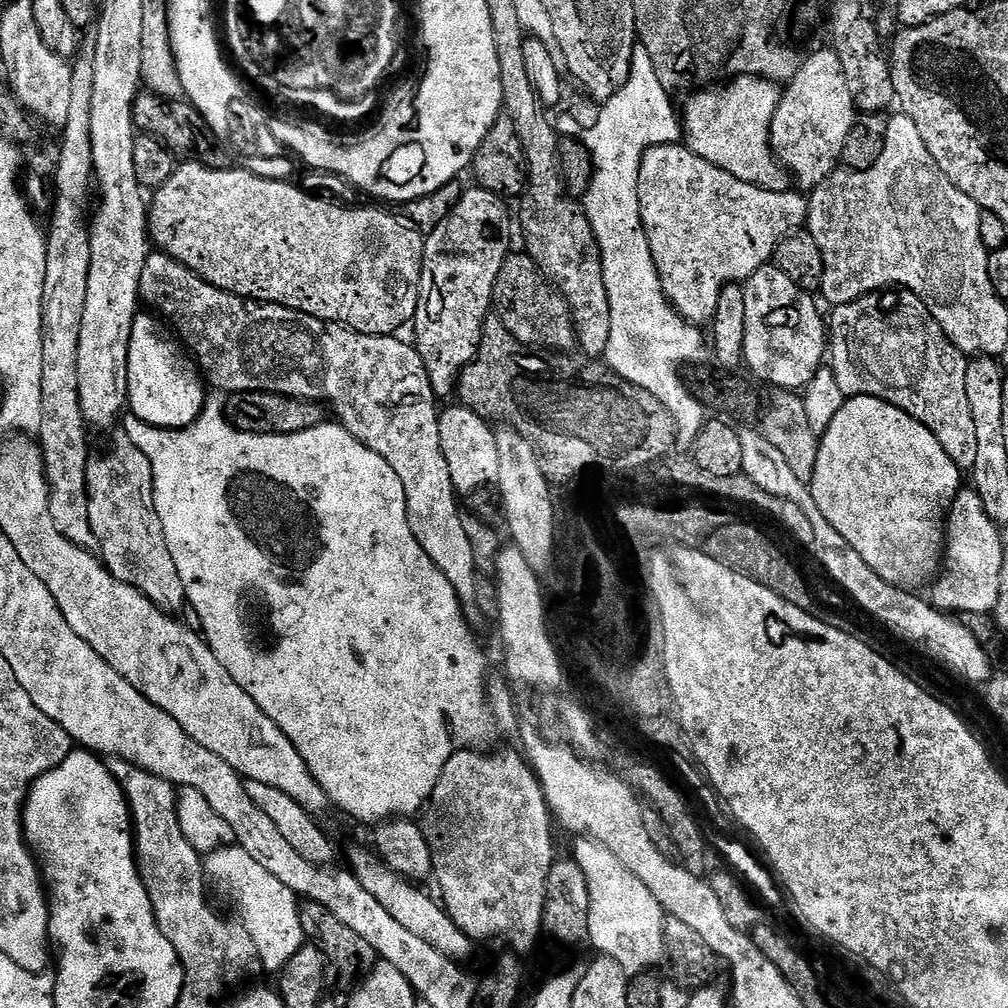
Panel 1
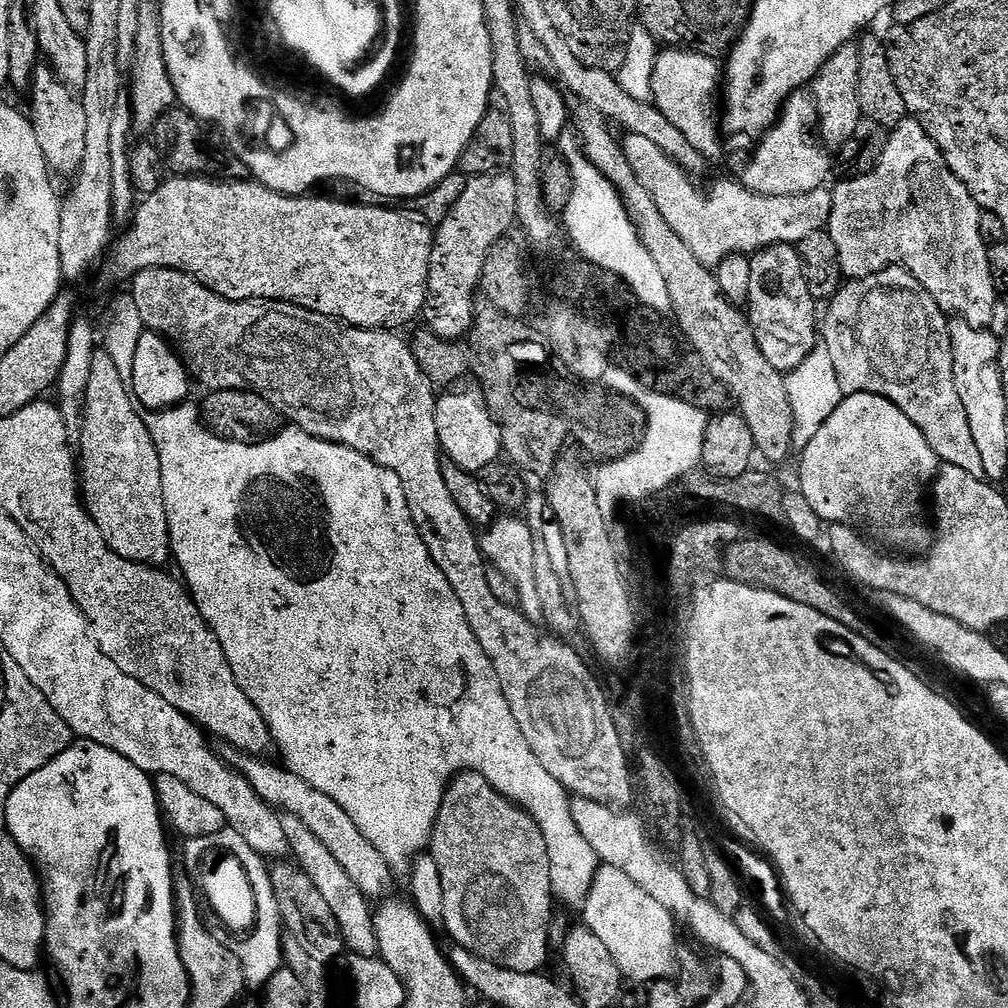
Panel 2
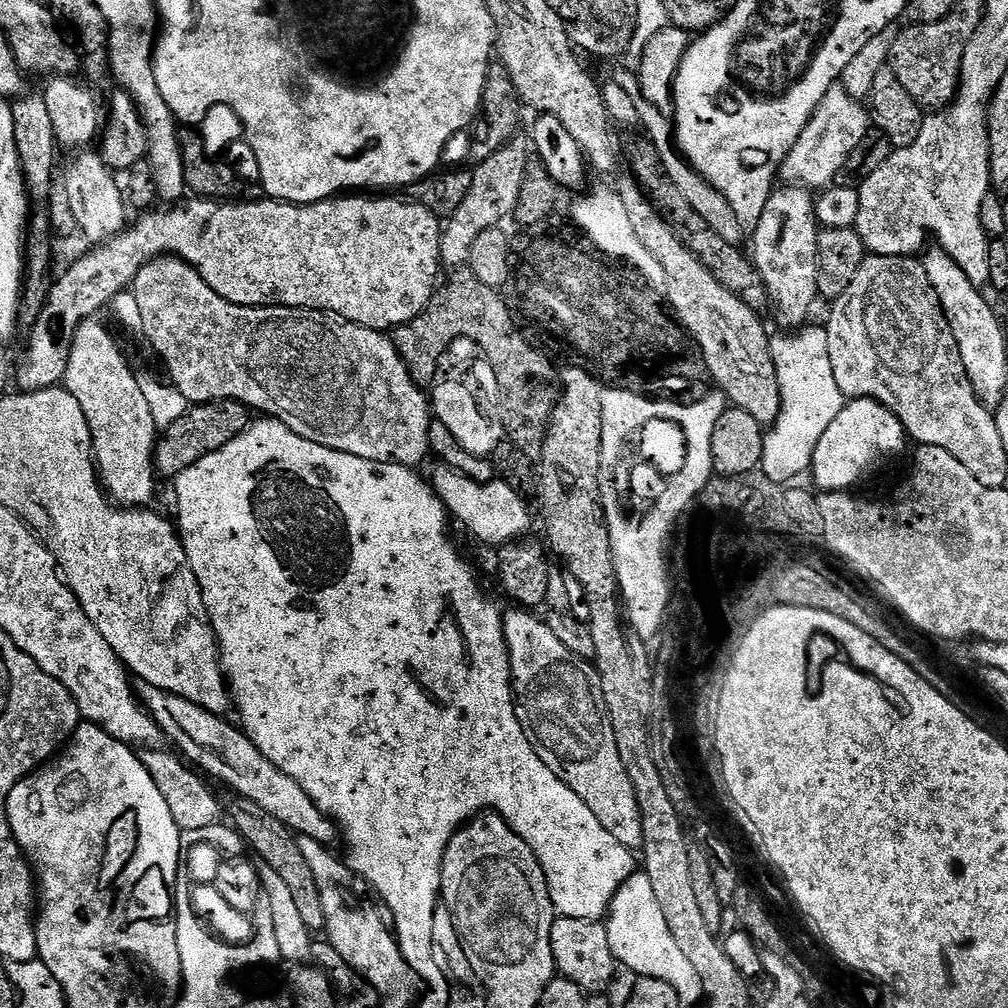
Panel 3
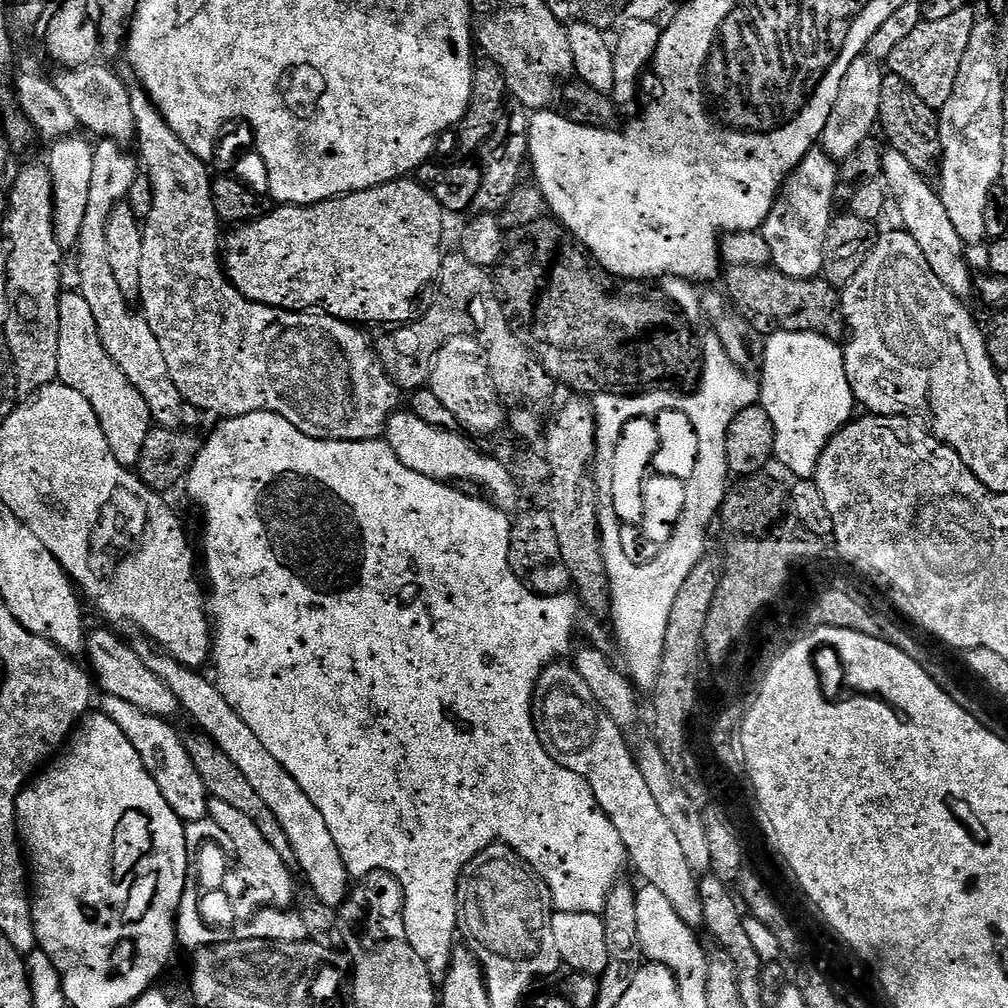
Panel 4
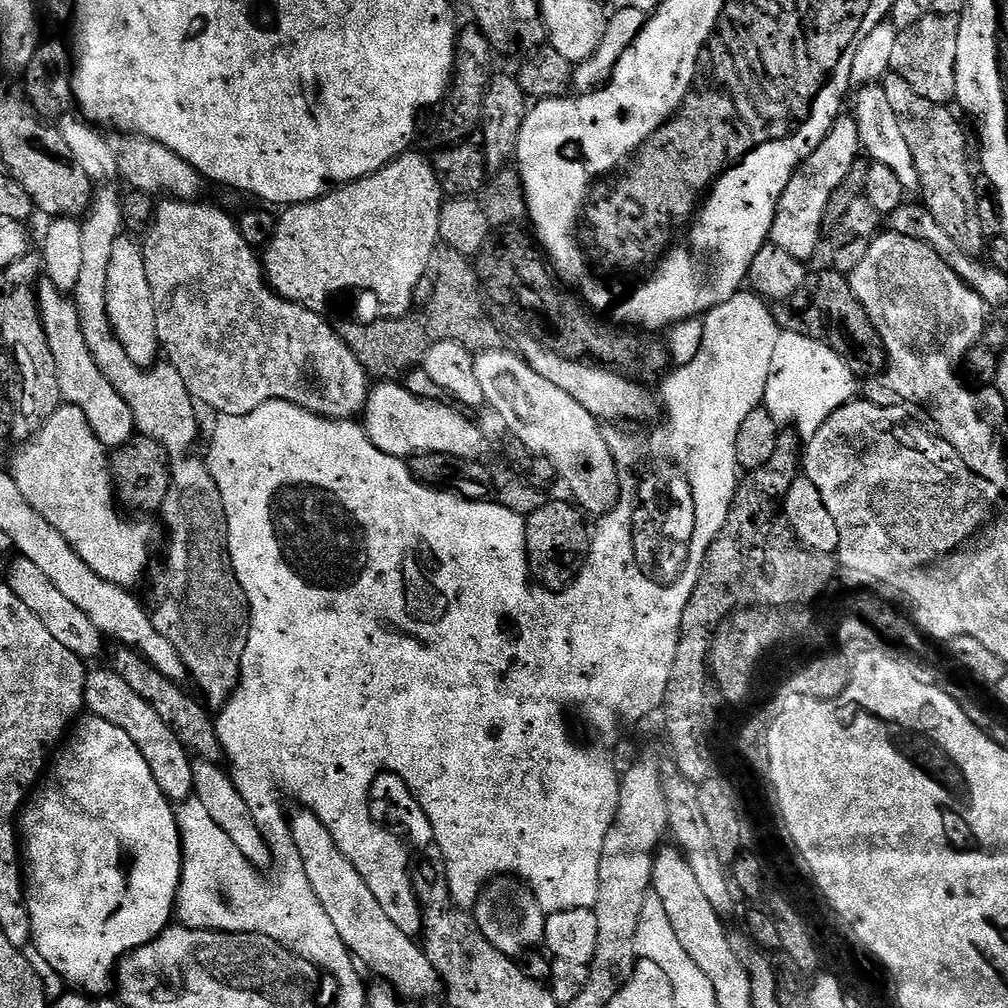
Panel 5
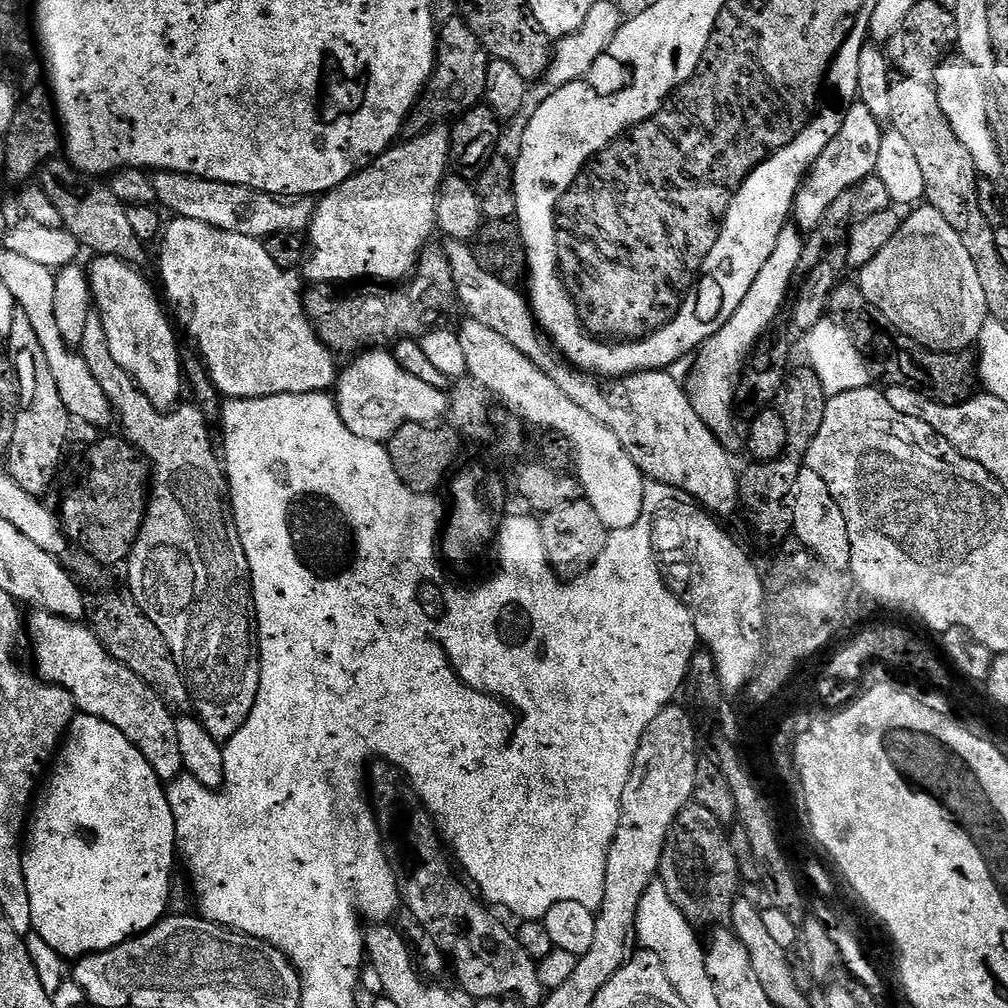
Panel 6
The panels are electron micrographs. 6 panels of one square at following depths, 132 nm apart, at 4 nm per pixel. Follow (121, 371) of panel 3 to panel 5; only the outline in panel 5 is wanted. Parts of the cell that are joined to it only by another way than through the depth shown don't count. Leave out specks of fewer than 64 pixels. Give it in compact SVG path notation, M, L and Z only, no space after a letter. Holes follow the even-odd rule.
M44 278L36 285L36 301L40 304L40 317L50 342L50 350L57 360L57 373L63 378L60 381L63 403L72 404L78 410L82 410L82 414L86 414L90 430L105 449L121 448L136 432L134 414L122 398L122 394L118 394L118 390L110 386L106 374L98 370L91 358L86 358L88 347L82 338L82 322L78 318L75 299L69 293L58 290L54 282Z

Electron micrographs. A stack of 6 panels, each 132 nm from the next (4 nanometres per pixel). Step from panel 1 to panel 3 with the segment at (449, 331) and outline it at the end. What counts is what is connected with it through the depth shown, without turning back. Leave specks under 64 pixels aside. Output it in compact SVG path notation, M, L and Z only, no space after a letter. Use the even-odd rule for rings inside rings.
M517 134L513 136L510 142L506 142L506 146L494 150L494 154L490 154L490 158L479 161L471 169L470 194L466 194L462 206L458 206L458 210L454 210L454 214L447 217L446 227L440 233L440 262L445 269L455 270L465 267L470 258L470 250L474 247L475 240L482 235L482 230L501 227L505 223L503 220L507 216L509 219L515 213L518 206L518 190L522 190L522 177L526 170L529 155L529 137L524 134Z

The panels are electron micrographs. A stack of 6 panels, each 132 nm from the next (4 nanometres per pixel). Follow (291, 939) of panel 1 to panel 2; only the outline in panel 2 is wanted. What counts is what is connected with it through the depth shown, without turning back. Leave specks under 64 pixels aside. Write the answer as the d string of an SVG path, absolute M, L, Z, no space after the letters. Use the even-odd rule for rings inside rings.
M227 826L213 836L198 838L197 840L184 840L182 846L184 846L184 860L188 864L193 863L195 865L203 853L212 847L221 847L224 850L230 850L230 854L234 854L244 867L243 875L252 883L250 884L250 891L254 894L257 902L257 916L255 927L247 933L246 938L248 940L242 940L246 938L237 939L240 941L234 944L234 951L236 957L240 959L240 965L244 971L245 985L249 989L263 990L267 988L272 975L284 964L284 936L282 935L278 898L274 898L274 886L270 882L269 865L266 863L265 857L259 856L254 850L250 850L250 846L243 840L242 834L238 834L234 829Z

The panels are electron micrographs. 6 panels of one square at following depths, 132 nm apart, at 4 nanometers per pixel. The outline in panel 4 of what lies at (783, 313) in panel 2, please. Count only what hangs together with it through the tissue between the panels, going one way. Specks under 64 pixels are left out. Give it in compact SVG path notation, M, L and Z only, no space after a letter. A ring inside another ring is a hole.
M820 146L807 152L798 167L785 178L762 229L772 255L771 267L790 278L803 280L815 280L823 273L826 234L834 217L832 207L836 204L839 184L837 161Z

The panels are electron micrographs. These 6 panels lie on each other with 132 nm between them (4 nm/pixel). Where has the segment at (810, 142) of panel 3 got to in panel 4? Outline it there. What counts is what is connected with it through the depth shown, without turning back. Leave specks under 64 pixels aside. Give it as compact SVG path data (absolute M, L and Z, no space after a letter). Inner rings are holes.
M867 54L850 62L850 70L846 70L846 78L842 78L838 98L830 110L830 118L822 137L822 147L833 160L844 160L859 144L866 142L875 133L872 131L877 131L885 75L885 69Z

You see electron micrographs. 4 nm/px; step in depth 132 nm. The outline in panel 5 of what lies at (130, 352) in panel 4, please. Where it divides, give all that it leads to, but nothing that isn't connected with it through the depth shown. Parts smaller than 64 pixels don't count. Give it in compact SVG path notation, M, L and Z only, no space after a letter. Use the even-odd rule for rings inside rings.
M112 186L101 188L104 189L101 192L99 189L93 195L92 207L82 220L82 270L74 293L78 318L82 322L82 338L88 347L88 356L98 366L98 370L106 374L110 386L114 386L114 390L118 390L118 394L122 394L122 398L130 406L136 432L158 442L168 455L172 481L164 505L158 509L158 516L164 519L164 528L168 531L168 549L164 552L164 569L160 572L160 601L156 604L156 612L154 608L151 613L152 625L158 630L158 634L162 634L162 638L166 638L166 642L170 642L170 646L174 646L174 650L178 650L203 703L209 709L219 710L227 704L240 681L242 654L248 641L248 600L232 573L232 560L228 557L228 527L224 521L224 507L218 486L205 461L195 456L196 439L200 436L200 424L196 421L197 405L186 390L186 382L182 382L182 374L178 374L178 370L174 370L174 366L167 362L139 368L134 362L130 362L130 356L126 354L126 350L122 350L122 342L116 340L112 329L106 310L106 270L110 270L110 246L114 246L116 239L122 235L124 215L121 193L116 193Z

